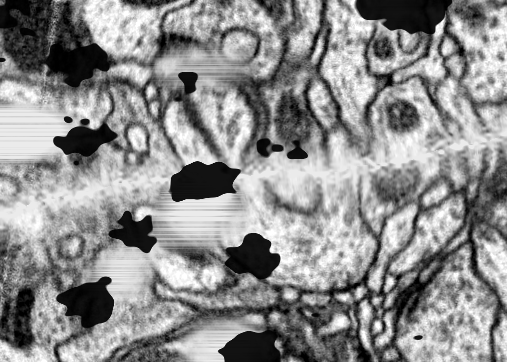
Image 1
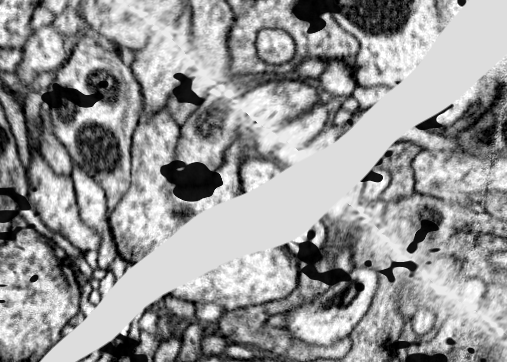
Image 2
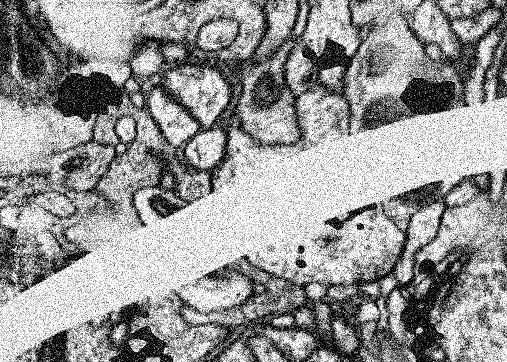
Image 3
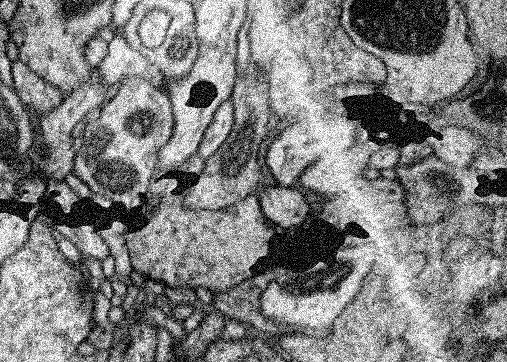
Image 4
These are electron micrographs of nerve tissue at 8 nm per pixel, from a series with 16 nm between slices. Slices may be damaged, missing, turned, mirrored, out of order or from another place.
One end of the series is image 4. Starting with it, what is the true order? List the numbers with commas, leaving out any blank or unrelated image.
4, 1, 3, 2

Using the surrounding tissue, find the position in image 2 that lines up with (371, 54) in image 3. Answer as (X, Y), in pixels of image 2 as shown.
(116, 79)

